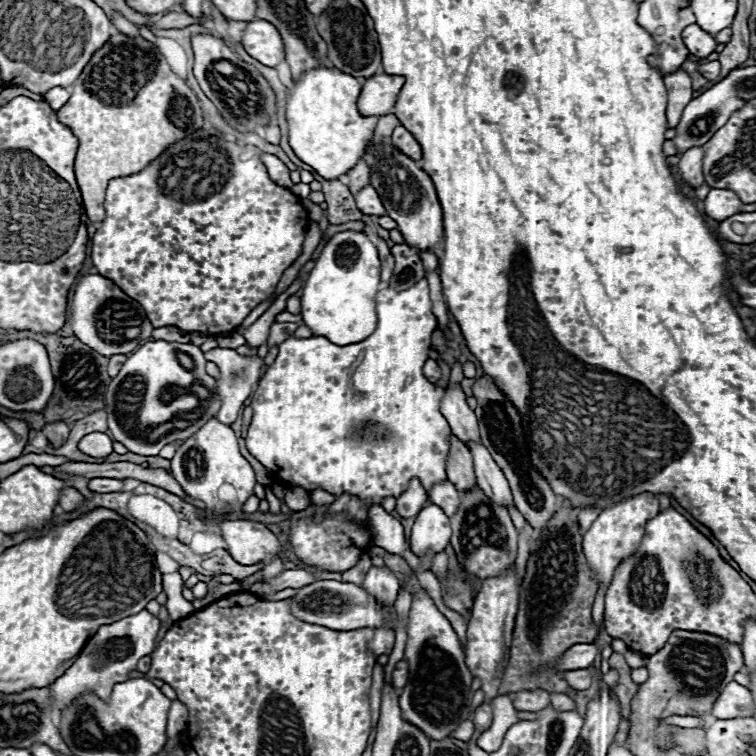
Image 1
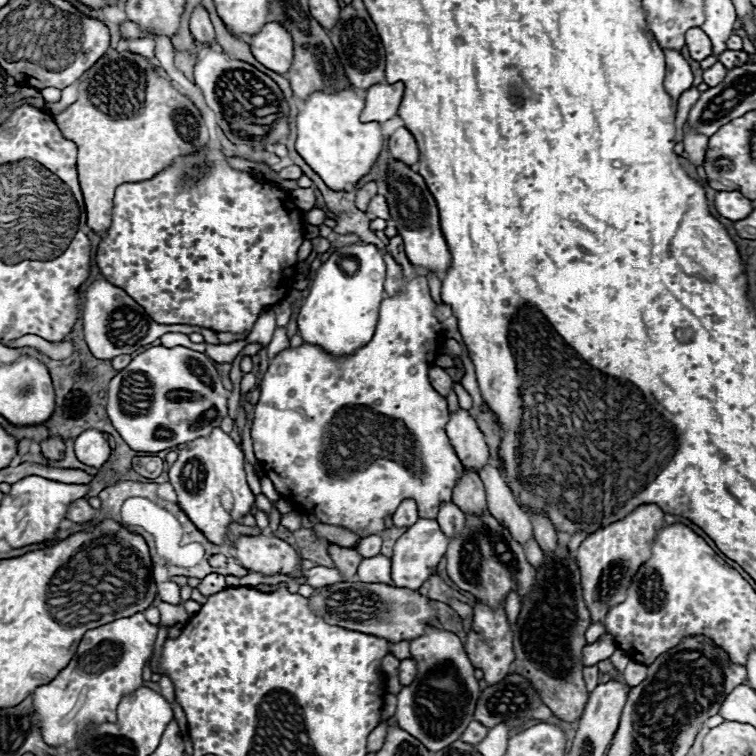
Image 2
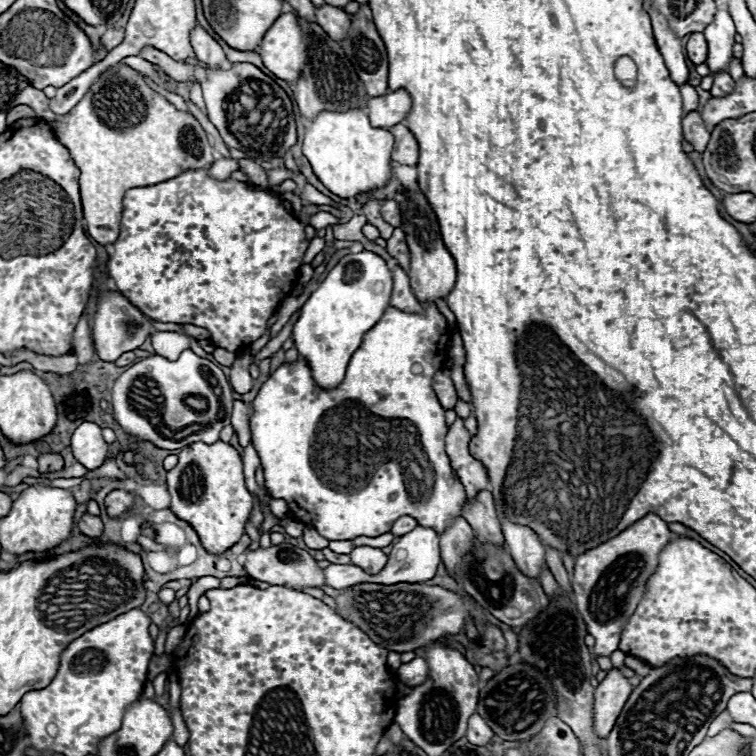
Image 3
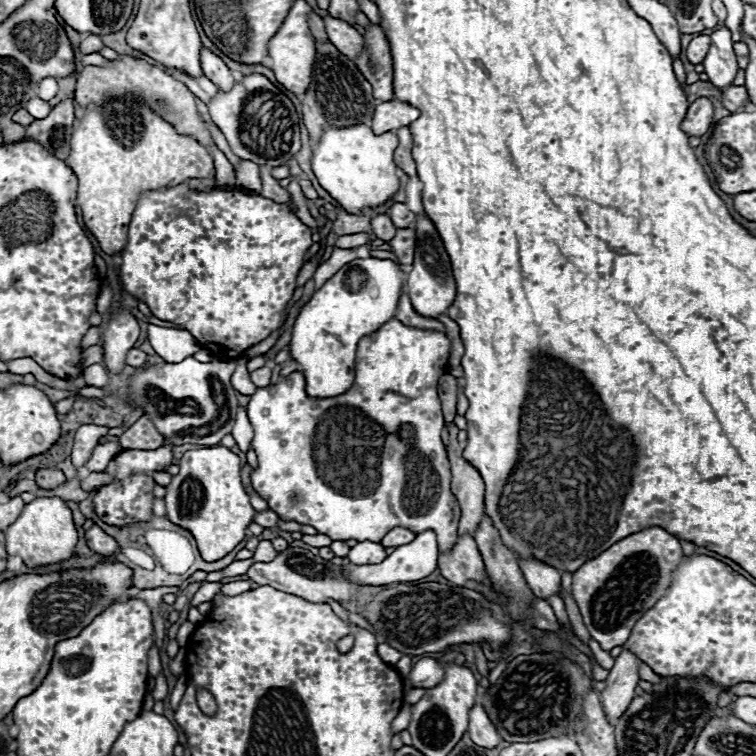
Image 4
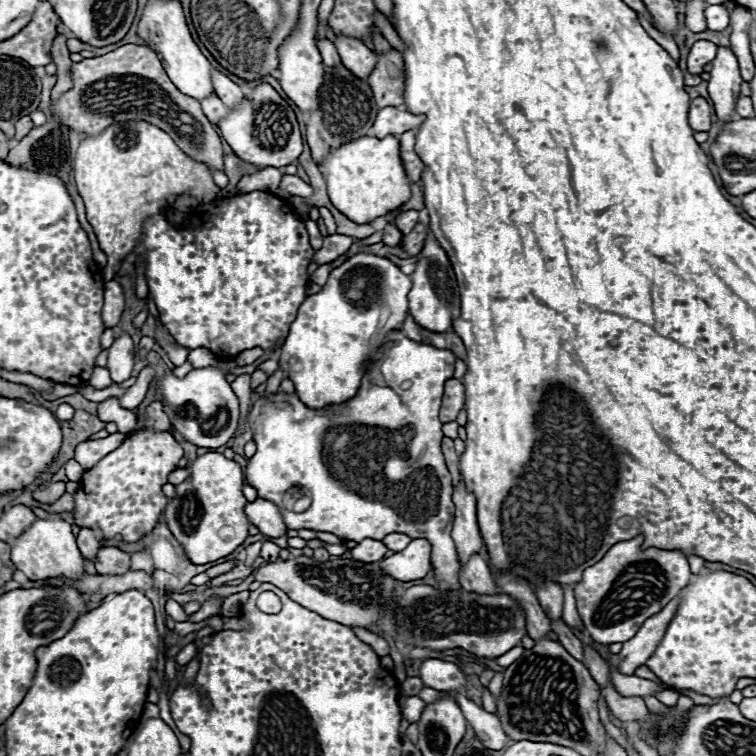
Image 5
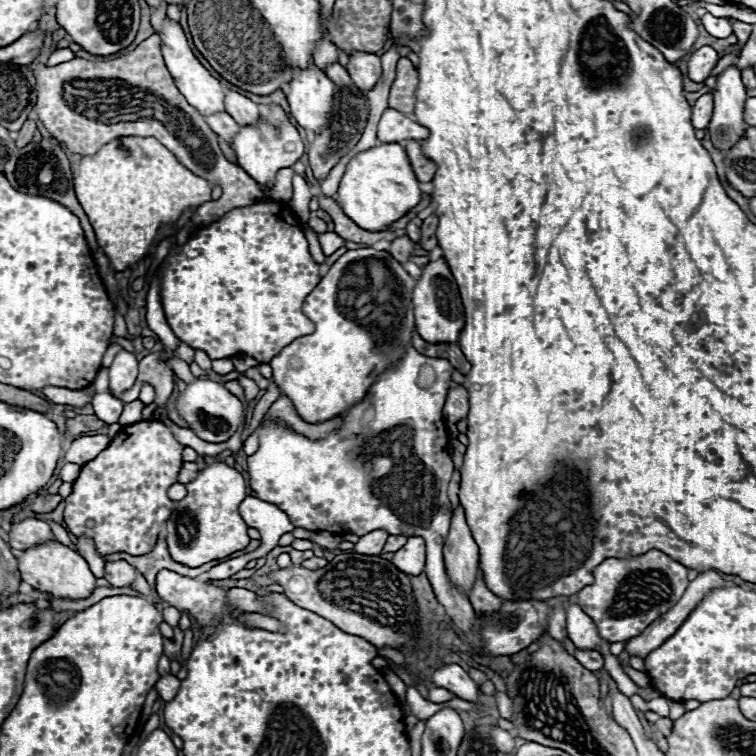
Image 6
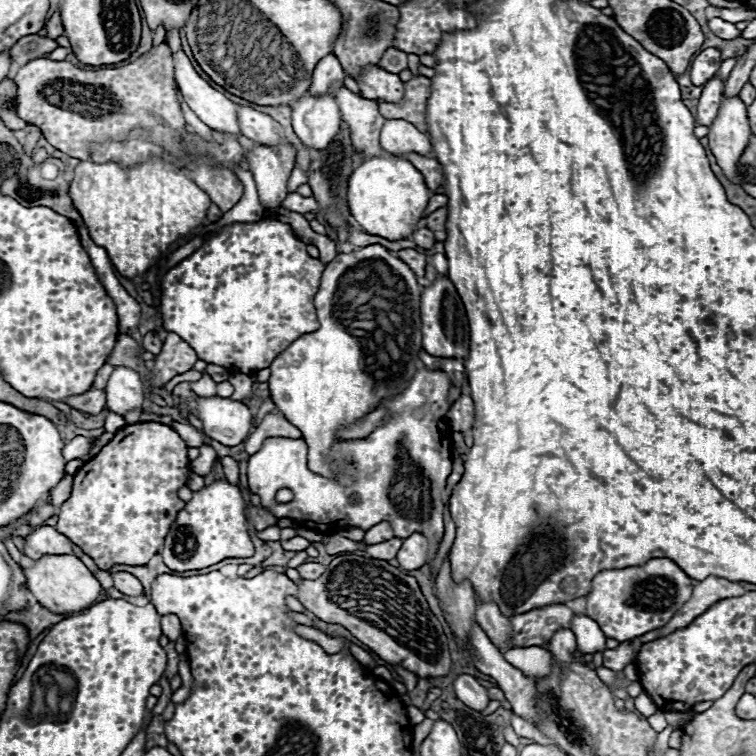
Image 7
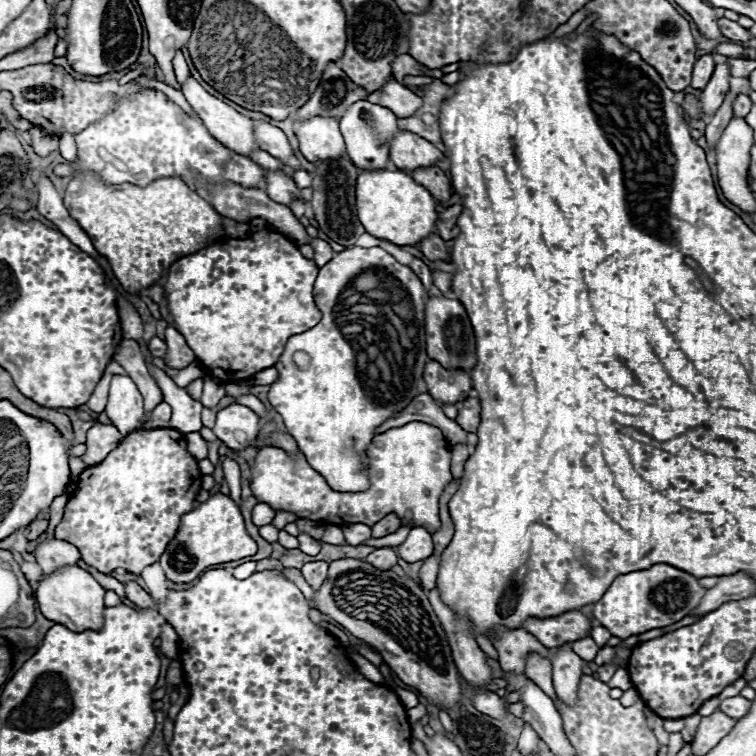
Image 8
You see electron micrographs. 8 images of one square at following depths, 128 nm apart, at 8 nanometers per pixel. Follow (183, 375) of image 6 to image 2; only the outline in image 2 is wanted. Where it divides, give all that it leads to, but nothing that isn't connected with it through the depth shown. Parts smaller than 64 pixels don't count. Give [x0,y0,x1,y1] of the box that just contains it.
[160,332,204,352]

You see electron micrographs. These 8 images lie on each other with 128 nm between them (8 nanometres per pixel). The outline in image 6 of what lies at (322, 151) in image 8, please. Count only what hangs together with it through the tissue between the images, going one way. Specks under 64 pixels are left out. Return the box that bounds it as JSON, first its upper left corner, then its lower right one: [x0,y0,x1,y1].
[286,64,334,134]

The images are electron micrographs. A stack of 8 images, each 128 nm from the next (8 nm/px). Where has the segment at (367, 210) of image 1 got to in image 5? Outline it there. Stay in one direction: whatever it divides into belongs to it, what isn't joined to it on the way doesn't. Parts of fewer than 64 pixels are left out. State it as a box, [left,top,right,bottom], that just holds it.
[396,210,418,234]

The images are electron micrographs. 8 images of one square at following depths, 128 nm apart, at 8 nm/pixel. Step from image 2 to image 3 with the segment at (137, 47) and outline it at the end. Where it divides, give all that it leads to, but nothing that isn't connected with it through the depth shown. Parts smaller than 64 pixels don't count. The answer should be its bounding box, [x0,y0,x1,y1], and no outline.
[140,48,206,84]

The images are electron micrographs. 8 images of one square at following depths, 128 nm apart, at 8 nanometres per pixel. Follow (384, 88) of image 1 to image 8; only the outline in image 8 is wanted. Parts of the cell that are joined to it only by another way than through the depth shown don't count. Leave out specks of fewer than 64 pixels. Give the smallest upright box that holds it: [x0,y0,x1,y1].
[390,130,444,172]

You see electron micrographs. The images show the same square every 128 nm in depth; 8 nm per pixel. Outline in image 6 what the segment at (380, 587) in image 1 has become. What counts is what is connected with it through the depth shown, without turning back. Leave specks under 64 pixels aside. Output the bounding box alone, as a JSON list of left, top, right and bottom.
[354,530,388,556]

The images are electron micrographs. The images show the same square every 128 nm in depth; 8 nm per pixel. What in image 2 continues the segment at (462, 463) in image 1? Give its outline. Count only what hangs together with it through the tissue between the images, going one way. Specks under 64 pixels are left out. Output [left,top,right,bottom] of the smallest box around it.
[452,472,488,516]

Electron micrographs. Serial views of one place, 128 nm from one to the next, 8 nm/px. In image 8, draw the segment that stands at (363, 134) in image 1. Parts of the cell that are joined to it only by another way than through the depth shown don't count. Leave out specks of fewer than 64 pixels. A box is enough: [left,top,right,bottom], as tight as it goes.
[356,170,436,246]

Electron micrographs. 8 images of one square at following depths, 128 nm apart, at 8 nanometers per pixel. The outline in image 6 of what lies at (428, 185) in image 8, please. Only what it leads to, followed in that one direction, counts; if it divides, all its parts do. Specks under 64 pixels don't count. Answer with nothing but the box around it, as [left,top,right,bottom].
[404,140,436,182]

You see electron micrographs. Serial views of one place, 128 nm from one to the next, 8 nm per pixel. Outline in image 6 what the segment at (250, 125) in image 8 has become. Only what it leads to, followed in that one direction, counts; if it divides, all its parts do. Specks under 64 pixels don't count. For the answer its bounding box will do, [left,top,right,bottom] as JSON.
[160,18,226,116]

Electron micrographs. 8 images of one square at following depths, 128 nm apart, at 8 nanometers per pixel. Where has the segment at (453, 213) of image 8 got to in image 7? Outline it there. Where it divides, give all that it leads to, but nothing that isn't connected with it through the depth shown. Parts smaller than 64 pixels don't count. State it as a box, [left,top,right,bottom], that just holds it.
[426,208,446,242]

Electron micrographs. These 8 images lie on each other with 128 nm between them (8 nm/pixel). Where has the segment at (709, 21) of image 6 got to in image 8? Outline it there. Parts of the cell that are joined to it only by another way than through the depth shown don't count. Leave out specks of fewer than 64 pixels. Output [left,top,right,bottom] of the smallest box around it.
[718,18,754,42]

